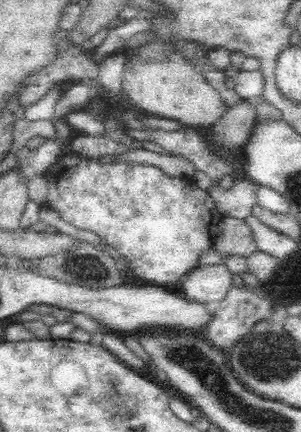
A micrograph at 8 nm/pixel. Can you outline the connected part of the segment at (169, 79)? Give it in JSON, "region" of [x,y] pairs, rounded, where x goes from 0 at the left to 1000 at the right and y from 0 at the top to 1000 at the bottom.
{"region":[[[435,123],[422,130],[405,169],[405,206],[425,220],[432,241],[495,266],[571,273],[615,296],[658,303],[691,301],[751,264],[761,248],[711,201],[691,194],[678,174],[648,160],[638,144],[595,130],[545,134],[538,144],[465,144]]]}

